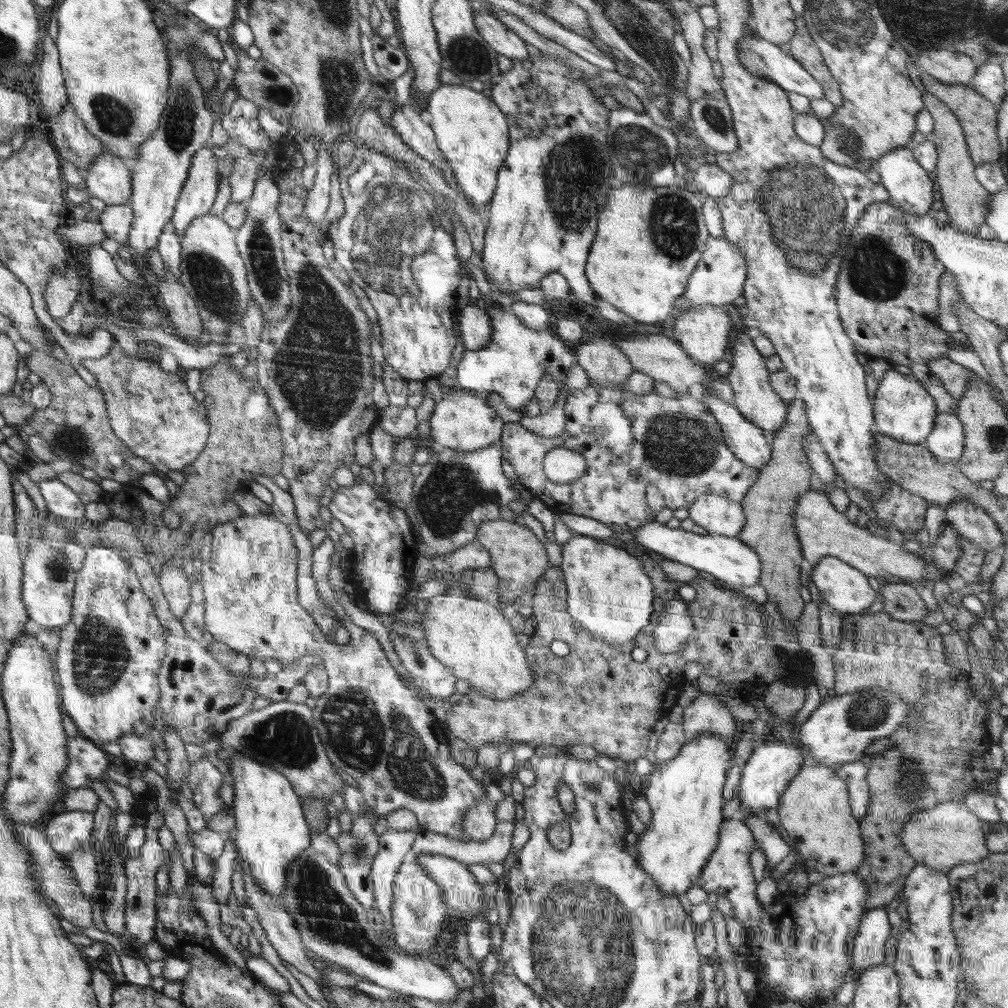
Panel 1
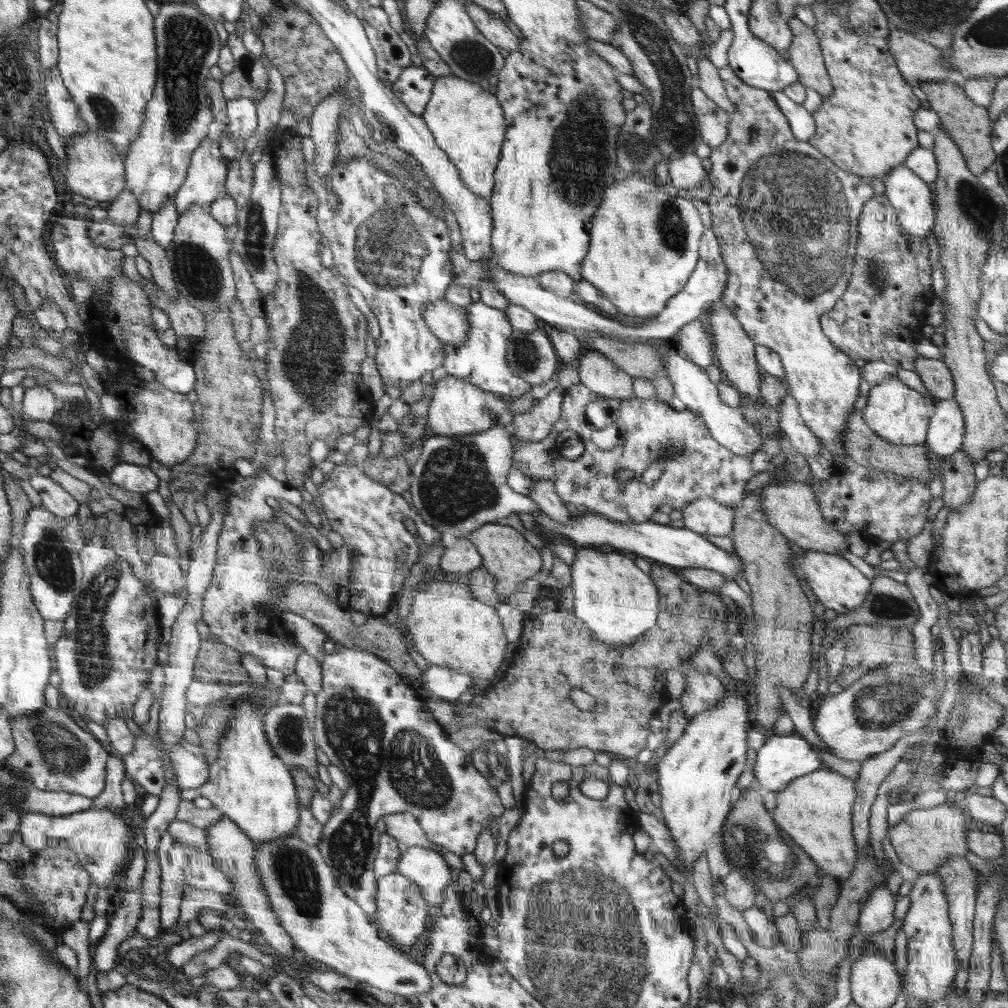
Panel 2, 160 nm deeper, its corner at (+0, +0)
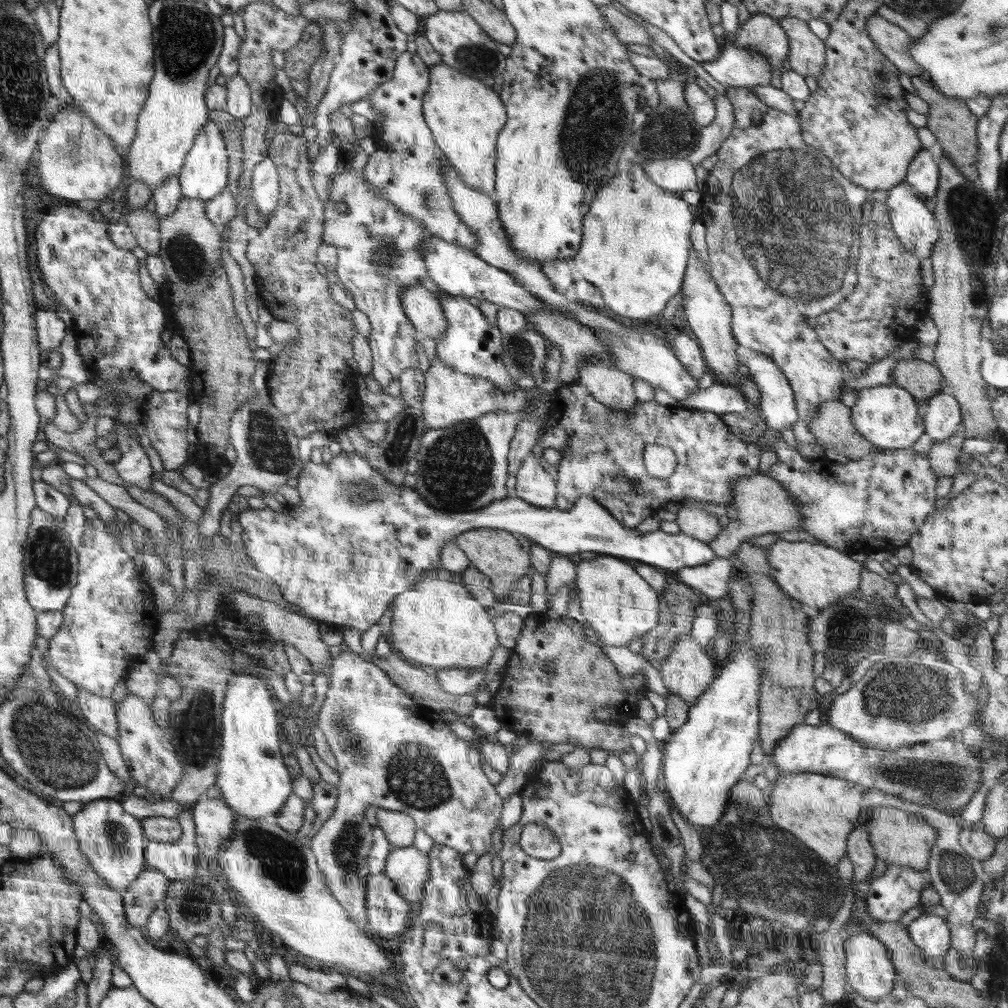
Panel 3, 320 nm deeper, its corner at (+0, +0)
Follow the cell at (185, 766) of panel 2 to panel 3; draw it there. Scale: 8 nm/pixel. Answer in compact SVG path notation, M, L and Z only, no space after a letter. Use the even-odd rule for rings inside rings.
M126 692L124 700L115 704L116 718L119 721L118 744L132 783L146 786L156 794L170 794L184 774L178 762L176 751L170 744L169 735L153 719L150 705L138 696Z

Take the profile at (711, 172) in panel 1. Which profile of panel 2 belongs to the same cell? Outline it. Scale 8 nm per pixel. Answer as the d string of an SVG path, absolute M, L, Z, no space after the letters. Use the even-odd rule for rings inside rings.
M694 153L672 158L668 163L670 184L678 189L684 188L693 192L704 175L708 174L701 161Z

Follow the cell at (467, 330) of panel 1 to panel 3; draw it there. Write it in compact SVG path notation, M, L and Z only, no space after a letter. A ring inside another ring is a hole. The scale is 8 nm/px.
M408 285L401 292L405 317L422 336L438 338L446 330L447 322L436 293L422 285Z

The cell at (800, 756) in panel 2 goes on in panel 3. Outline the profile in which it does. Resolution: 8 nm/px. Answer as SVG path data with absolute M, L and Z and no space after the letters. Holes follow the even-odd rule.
M823 722L820 725L796 725L782 740L779 740L774 752L767 756L766 764L776 764L779 775L800 772L836 776L859 784L862 790L869 790L869 788L880 790L880 792L893 794L897 798L920 806L931 806L934 810L958 818L968 802L972 800L972 796L978 792L981 784L984 783L981 759L986 758L987 753L987 746L978 749L962 743L961 740L953 741L948 738L914 743L896 750L875 749L854 740L847 733L843 733Z

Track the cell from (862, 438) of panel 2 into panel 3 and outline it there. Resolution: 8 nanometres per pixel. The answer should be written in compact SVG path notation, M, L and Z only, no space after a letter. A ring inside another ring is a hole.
M840 400L819 404L815 417L808 421L808 430L814 434L820 448L837 450L848 460L857 461L864 455L880 453L882 449L861 434L850 422L851 408Z

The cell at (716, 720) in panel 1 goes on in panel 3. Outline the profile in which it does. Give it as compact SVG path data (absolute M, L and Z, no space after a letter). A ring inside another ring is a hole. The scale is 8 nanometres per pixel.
M680 636L666 660L657 667L661 672L661 678L668 692L682 698L689 708L692 708L692 706L696 706L698 698L711 685L715 672L714 665L712 658L702 651L700 644L694 638Z

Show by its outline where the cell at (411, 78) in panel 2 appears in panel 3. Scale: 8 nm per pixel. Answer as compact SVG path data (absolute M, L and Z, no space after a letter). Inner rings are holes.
M408 50L400 54L392 80L379 84L374 94L368 96L372 111L384 117L384 126L380 126L382 132L370 136L378 151L370 155L363 169L363 178L377 196L391 202L404 216L420 221L433 236L472 251L479 244L479 238L460 222L459 214L456 214L440 167L447 162L446 155L436 146L434 134L423 118L422 98L428 88L428 66L420 56Z

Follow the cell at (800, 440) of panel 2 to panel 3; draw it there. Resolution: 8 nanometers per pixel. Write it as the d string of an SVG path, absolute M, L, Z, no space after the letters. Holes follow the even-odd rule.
M755 352L744 362L749 379L758 387L758 408L769 428L790 429L799 420L795 407L795 396L789 380L778 369L769 356Z

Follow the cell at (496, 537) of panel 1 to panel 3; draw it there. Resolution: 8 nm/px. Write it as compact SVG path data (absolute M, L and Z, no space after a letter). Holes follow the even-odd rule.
M498 528L474 529L460 533L451 541L455 542L464 554L467 554L472 567L475 567L480 573L491 579L491 590L501 600L504 599L506 594L511 594L515 583L520 581L520 578L523 578L528 572L528 568L530 568L528 554L520 548L520 544L512 536L512 532L507 530Z

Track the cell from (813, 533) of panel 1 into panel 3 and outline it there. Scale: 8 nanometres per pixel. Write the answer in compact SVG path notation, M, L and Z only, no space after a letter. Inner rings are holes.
M758 473L757 475L735 478L729 504L736 506L738 516L736 516L736 520L731 520L730 524L722 529L712 542L709 542L709 547L717 557L728 558L728 560L735 562L734 557L739 545L752 536L786 530L801 530L803 518L797 510L797 502L793 500L794 497L783 484L770 478L768 474Z

